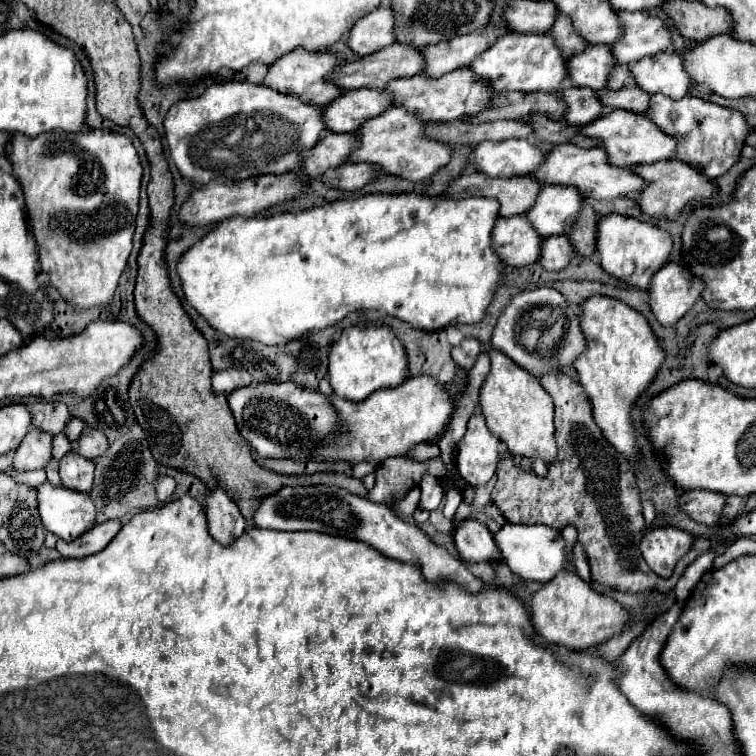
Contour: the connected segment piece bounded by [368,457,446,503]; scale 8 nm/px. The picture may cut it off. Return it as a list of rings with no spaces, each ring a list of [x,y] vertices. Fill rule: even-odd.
[[[388,457],[376,469],[376,485],[368,493],[368,499],[376,503],[392,503],[394,499],[400,499],[410,487],[418,485],[424,473],[442,477],[446,473],[442,457],[434,457],[424,463],[412,461],[408,457]]]

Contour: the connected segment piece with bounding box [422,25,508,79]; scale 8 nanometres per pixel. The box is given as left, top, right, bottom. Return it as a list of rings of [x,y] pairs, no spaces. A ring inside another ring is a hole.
[[[488,25],[488,27],[482,27],[478,33],[474,31],[462,37],[454,37],[450,41],[424,47],[422,49],[422,55],[424,55],[422,75],[436,79],[436,77],[450,73],[452,69],[468,65],[482,53],[482,49],[490,47],[504,33],[508,33],[506,27],[498,29],[494,25]]]

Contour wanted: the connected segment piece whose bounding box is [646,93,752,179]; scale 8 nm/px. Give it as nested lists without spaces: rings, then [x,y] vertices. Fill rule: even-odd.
[[[654,93],[650,97],[650,109],[646,115],[662,129],[666,135],[682,137],[682,145],[678,147],[678,153],[674,153],[672,159],[686,161],[688,165],[694,165],[706,173],[706,177],[716,179],[724,175],[740,157],[744,137],[752,131],[752,127],[746,123],[744,115],[738,109],[728,109],[704,99],[698,99],[694,95],[686,95],[682,99],[670,99],[666,95]]]

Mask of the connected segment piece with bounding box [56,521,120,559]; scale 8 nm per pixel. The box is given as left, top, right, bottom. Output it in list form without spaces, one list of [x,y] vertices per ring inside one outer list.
[[[106,521],[106,523],[94,525],[92,529],[88,529],[86,533],[82,533],[82,537],[78,537],[74,541],[58,539],[56,549],[62,557],[74,557],[74,559],[94,555],[94,553],[102,551],[114,539],[114,535],[118,531],[120,531],[120,521]]]

